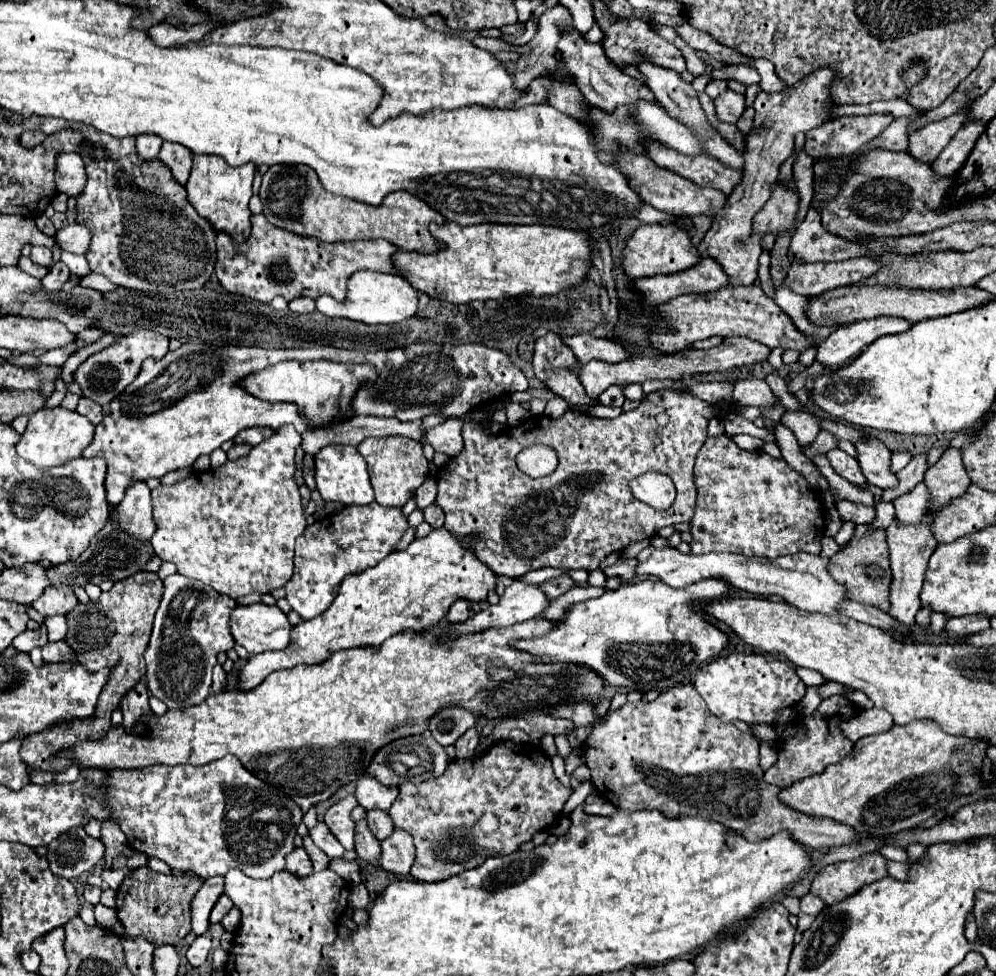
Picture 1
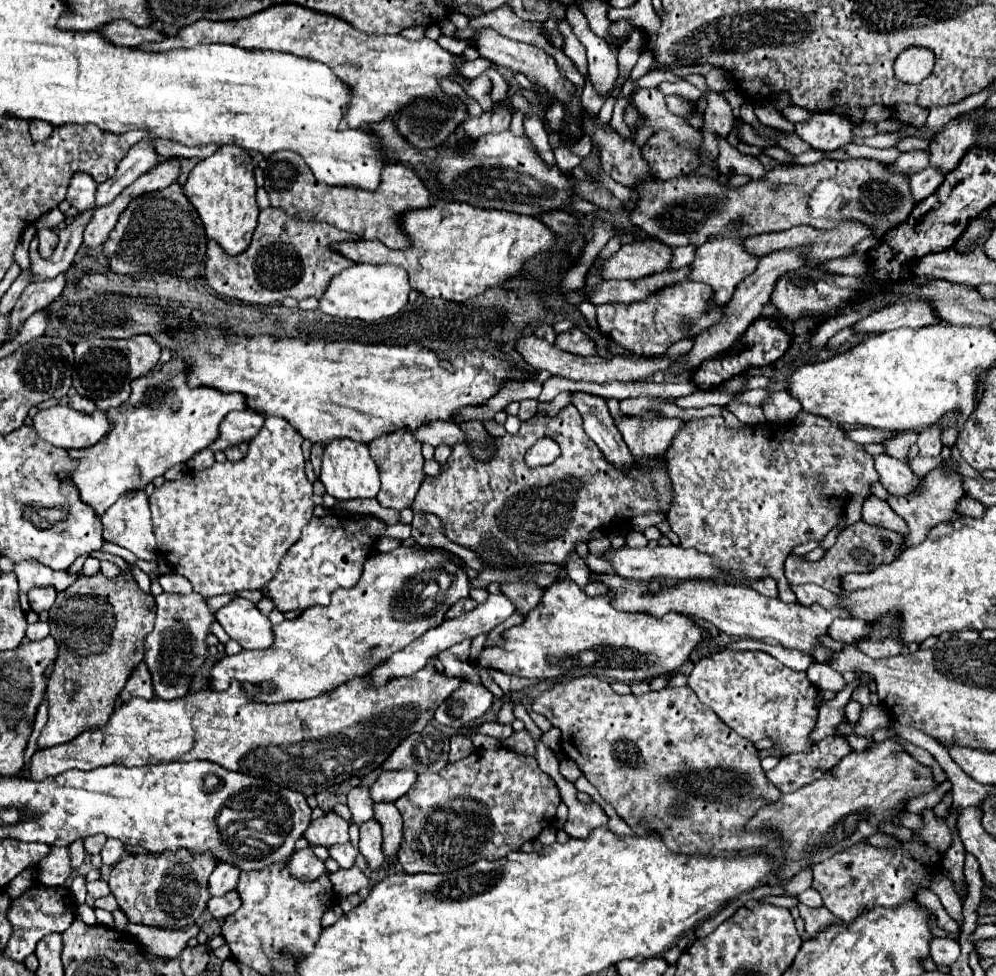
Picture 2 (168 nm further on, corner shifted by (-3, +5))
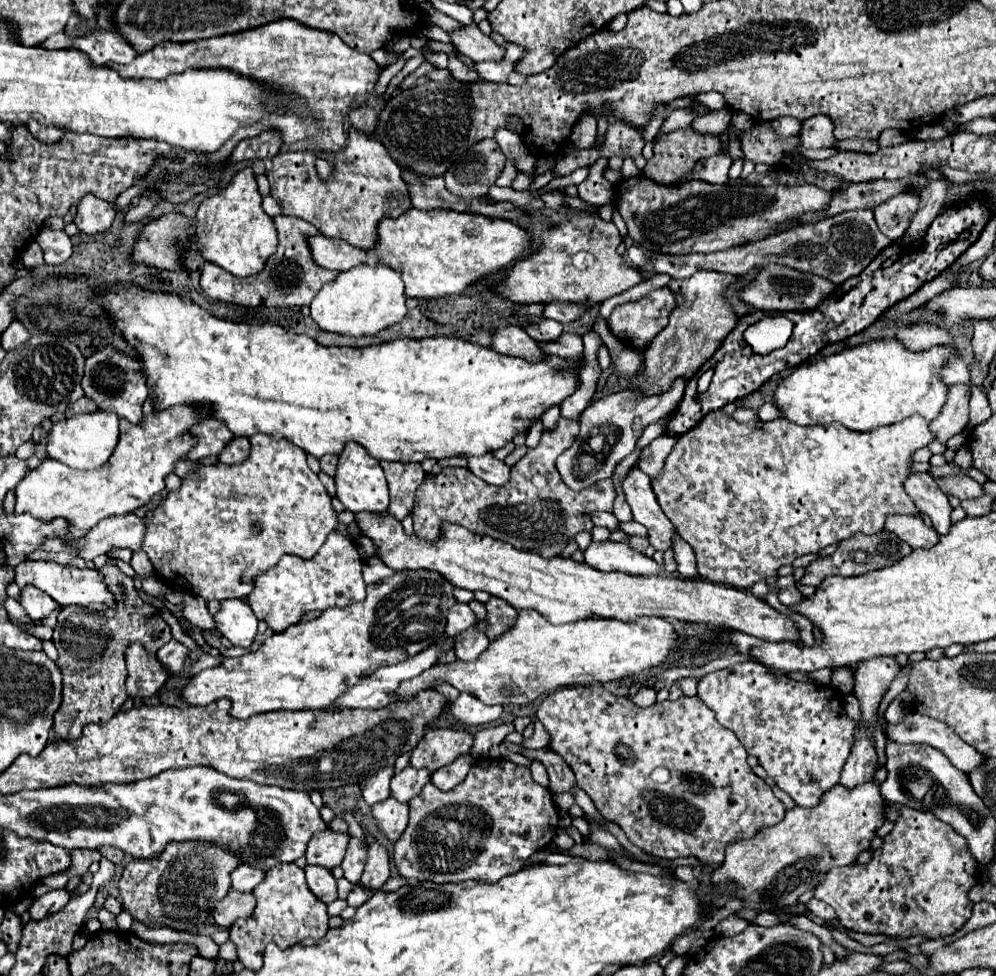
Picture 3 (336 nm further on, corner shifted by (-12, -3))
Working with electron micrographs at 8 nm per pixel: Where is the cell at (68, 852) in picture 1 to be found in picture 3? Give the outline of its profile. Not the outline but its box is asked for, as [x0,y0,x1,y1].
[29,889,69,921]

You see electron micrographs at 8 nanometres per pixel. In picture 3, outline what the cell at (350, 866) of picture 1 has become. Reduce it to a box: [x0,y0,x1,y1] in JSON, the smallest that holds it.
[373,797,409,843]

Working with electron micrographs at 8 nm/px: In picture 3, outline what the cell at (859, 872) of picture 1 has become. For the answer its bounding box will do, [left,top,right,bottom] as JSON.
[815,803,977,941]

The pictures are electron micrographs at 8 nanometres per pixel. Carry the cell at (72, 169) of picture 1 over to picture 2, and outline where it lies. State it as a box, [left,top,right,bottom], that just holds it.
[66,171,96,211]

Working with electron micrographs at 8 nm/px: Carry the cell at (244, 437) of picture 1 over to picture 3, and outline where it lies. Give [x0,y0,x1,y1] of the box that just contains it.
[183,419,233,461]

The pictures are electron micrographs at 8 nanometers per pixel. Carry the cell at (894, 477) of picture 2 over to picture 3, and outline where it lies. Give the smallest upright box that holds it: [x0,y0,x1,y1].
[905,473,951,535]

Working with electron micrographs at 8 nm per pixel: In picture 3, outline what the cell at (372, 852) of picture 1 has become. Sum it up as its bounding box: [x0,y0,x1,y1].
[363,767,395,805]

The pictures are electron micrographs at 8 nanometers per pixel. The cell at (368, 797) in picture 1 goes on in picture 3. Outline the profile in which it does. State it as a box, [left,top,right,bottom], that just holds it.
[391,765,429,803]

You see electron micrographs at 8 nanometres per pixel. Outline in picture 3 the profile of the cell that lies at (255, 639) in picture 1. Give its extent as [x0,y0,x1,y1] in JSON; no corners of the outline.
[215,599,259,647]

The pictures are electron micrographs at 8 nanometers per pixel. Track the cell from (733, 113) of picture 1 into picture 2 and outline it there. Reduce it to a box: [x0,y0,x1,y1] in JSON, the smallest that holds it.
[704,91,734,157]

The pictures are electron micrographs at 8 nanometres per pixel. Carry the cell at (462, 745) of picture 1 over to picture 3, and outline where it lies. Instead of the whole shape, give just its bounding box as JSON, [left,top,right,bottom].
[431,755,473,791]

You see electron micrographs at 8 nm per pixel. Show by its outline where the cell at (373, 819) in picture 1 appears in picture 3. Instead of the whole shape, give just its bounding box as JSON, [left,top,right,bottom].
[359,843,391,891]

